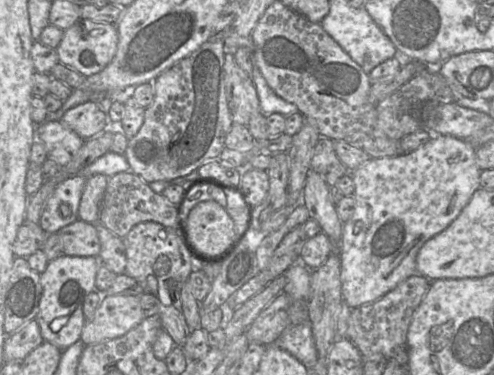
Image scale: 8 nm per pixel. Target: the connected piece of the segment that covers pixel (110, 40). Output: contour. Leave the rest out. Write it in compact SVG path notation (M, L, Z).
M80 19L64 30L56 50L59 62L88 77L111 62L117 44L118 31L114 23Z

